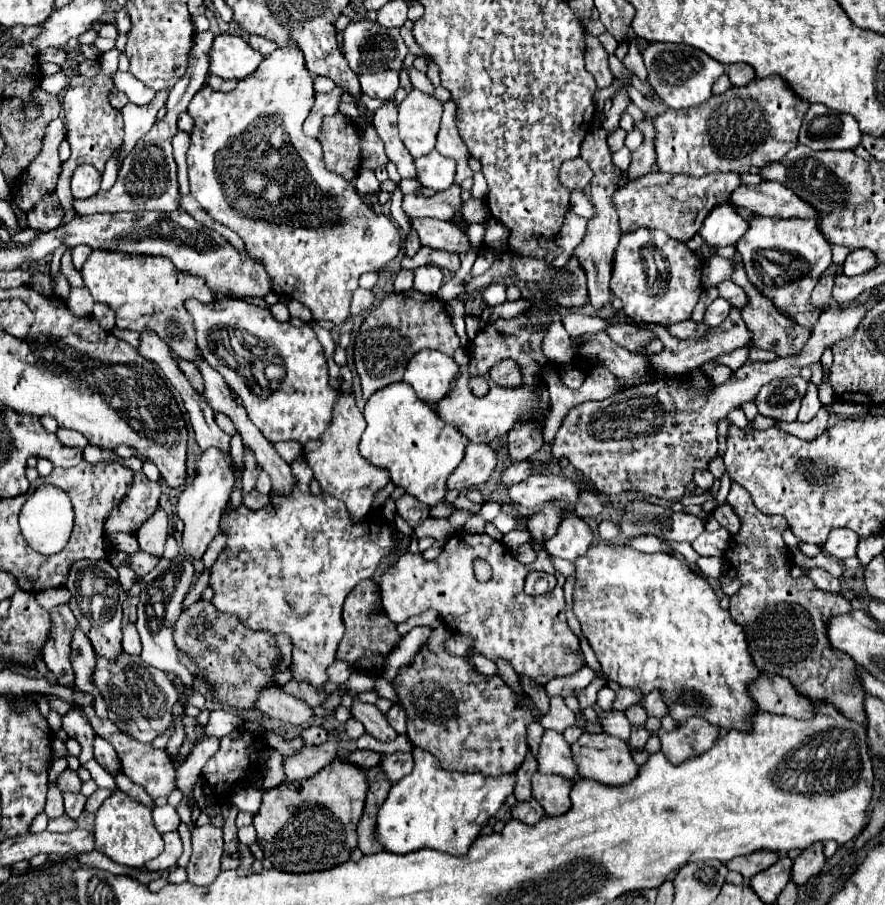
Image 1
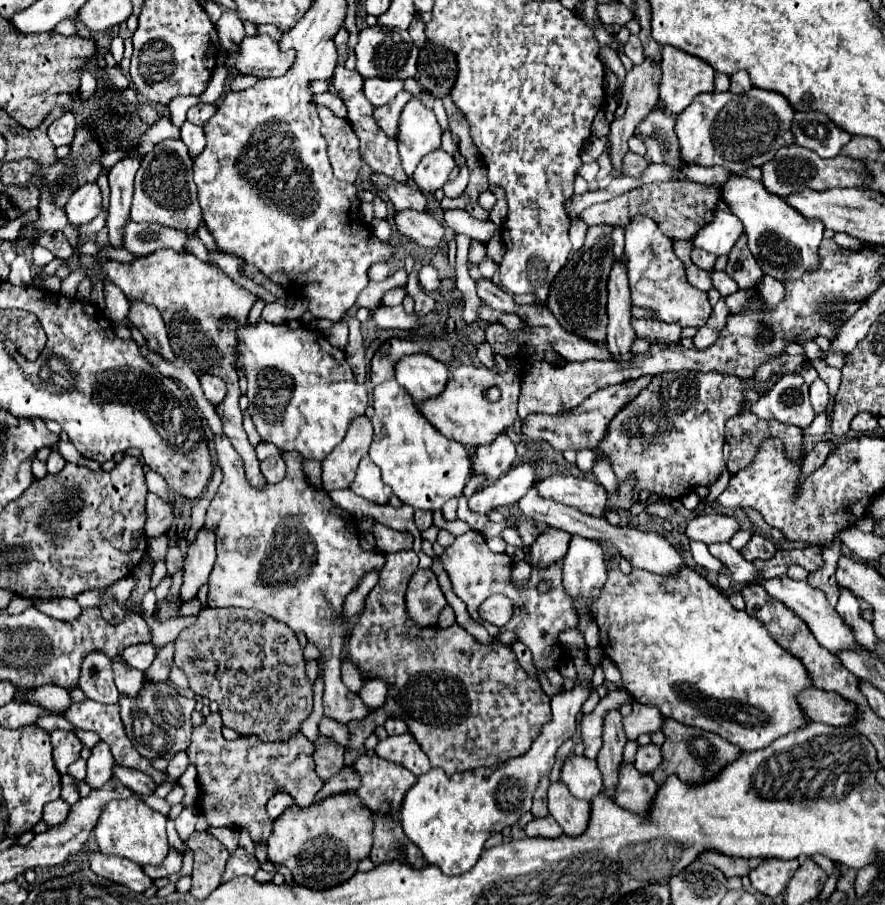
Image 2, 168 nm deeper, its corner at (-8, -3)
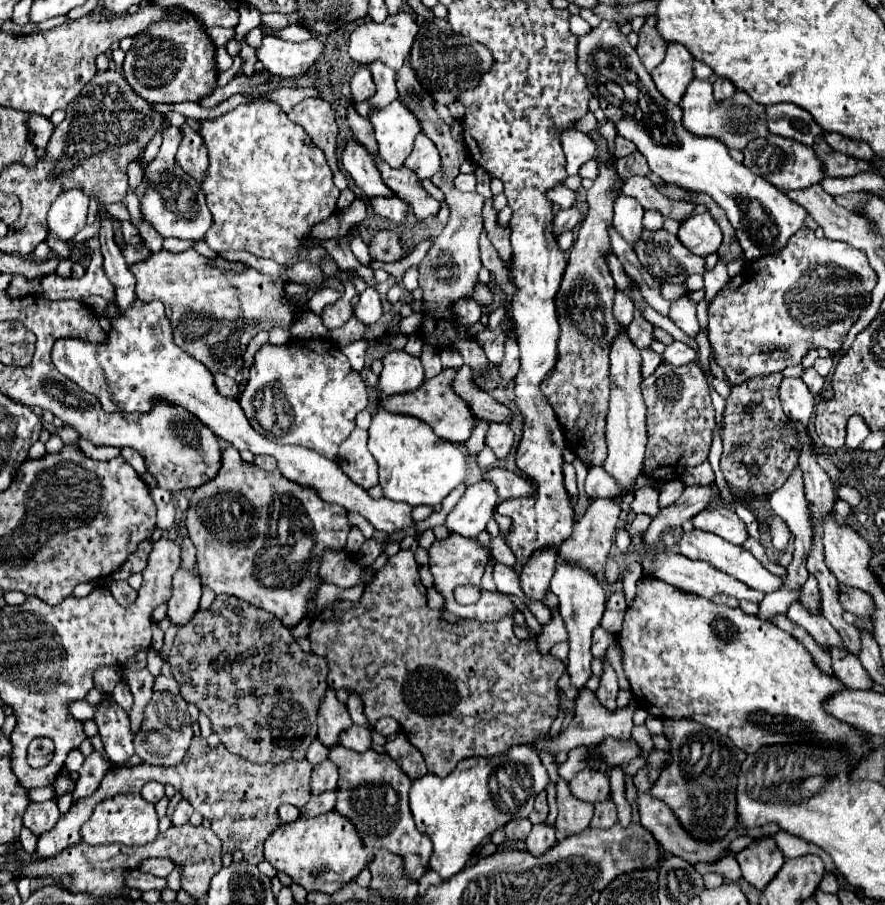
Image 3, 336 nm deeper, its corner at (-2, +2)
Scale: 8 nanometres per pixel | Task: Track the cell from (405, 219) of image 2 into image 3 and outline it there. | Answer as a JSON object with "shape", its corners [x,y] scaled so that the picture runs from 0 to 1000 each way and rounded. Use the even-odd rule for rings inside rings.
{"shape":[[[424,218],[419,220],[421,224],[421,233],[431,240],[437,240],[440,244],[453,249],[460,244],[460,233],[462,233],[462,227],[455,222],[455,220],[449,220],[449,218]]]}

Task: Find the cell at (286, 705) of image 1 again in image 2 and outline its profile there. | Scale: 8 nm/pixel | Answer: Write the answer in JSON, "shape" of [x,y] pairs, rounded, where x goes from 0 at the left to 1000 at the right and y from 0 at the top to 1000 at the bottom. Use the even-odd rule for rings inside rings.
{"shape":[[[365,793],[363,800],[360,800],[360,807],[363,807],[363,811],[365,811],[367,815],[372,815],[372,818],[385,822],[388,827],[392,827],[392,822],[394,822],[394,813],[397,813],[392,802],[388,802],[388,800],[379,798],[379,796]]]}

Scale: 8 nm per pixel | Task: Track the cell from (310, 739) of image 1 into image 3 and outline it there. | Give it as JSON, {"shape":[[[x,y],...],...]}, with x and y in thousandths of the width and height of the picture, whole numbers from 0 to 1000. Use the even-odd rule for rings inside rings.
{"shape":[[[367,839],[354,848],[351,874],[354,874],[354,878],[360,878],[360,876],[379,872],[379,870],[381,870],[381,848],[376,845],[376,841]]]}

